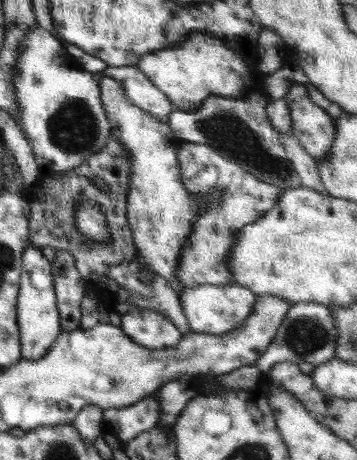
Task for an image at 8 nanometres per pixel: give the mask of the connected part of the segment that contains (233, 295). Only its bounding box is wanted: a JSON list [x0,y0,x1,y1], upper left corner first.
[179,285,256,335]

